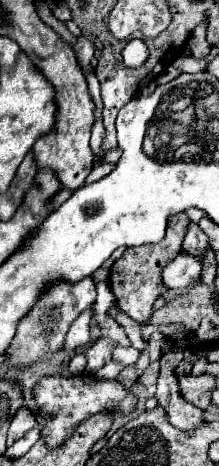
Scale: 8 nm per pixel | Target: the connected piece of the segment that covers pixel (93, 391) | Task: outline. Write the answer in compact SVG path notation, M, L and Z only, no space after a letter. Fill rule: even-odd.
M86 373L72 379L42 377L42 381L38 381L34 387L34 395L36 395L36 405L42 409L42 413L54 413L54 419L46 427L42 427L42 437L46 439L46 445L50 449L58 447L74 431L74 427L86 417L102 409L112 409L112 411L122 409L124 413L130 413L136 405L136 397L130 395L126 389L122 389L116 381L106 381L106 379L98 381Z

